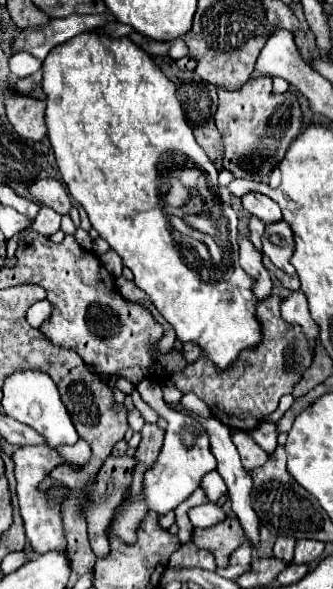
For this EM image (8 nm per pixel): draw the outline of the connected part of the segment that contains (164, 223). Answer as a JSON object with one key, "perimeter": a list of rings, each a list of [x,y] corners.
{"perimeter":[[[84,31],[80,33],[78,37],[72,37],[70,41],[66,43],[60,43],[56,45],[50,55],[44,59],[42,63],[42,89],[46,93],[46,123],[48,123],[48,139],[52,143],[52,149],[54,149],[54,155],[56,155],[56,165],[58,165],[58,171],[62,173],[62,179],[70,191],[70,195],[86,209],[88,213],[88,219],[92,223],[92,227],[98,231],[98,235],[122,257],[124,265],[130,267],[130,271],[134,273],[134,283],[146,291],[146,295],[150,297],[150,301],[154,303],[154,307],[162,313],[162,317],[174,327],[176,331],[176,337],[180,341],[194,341],[200,345],[202,353],[209,360],[214,361],[216,367],[220,369],[226,369],[230,363],[236,361],[238,353],[244,351],[244,349],[252,349],[254,345],[260,343],[260,325],[256,321],[256,295],[252,293],[252,279],[242,271],[242,267],[234,267],[236,271],[226,271],[228,277],[222,277],[218,283],[204,283],[200,279],[200,275],[196,271],[192,271],[190,267],[186,267],[186,263],[182,261],[180,257],[180,251],[178,247],[174,245],[174,239],[172,239],[172,233],[168,229],[168,215],[164,213],[164,201],[158,193],[158,163],[162,161],[162,155],[164,153],[178,153],[178,155],[184,155],[186,159],[194,161],[196,167],[200,167],[206,175],[216,175],[216,167],[214,163],[208,159],[208,155],[204,153],[204,149],[196,143],[194,135],[192,135],[192,129],[186,121],[186,115],[184,115],[184,109],[182,109],[182,103],[178,101],[176,97],[176,87],[174,83],[164,75],[164,71],[154,63],[154,59],[144,51],[140,49],[138,45],[134,45],[128,37],[108,37],[104,33],[98,33],[98,31]]]}

